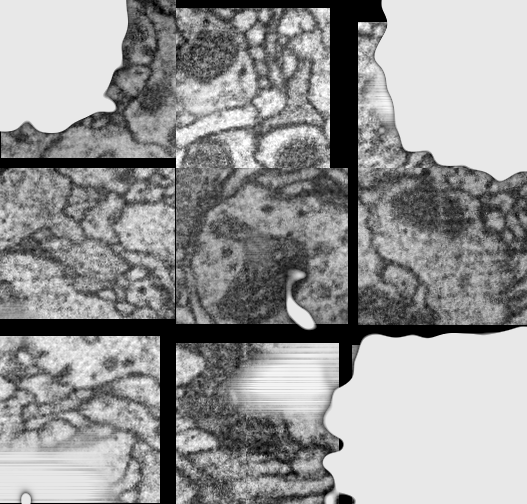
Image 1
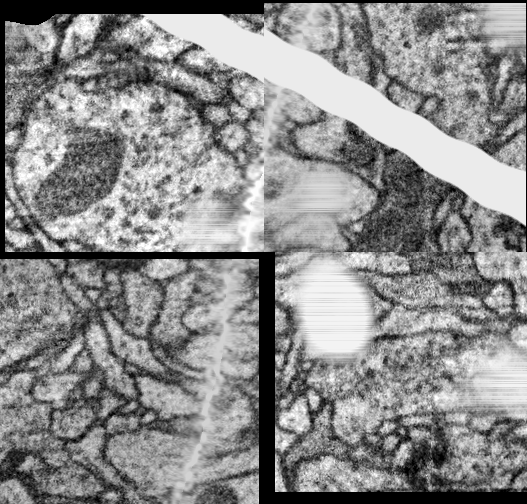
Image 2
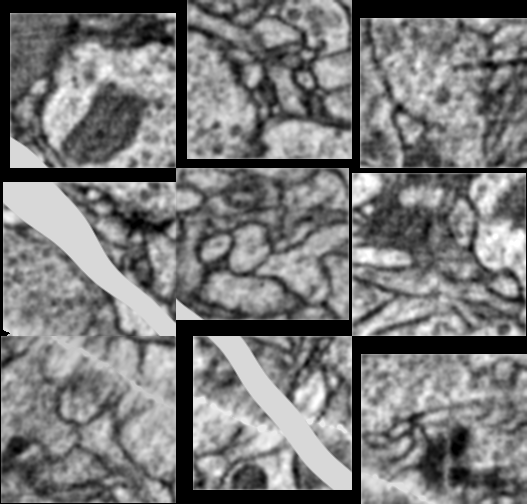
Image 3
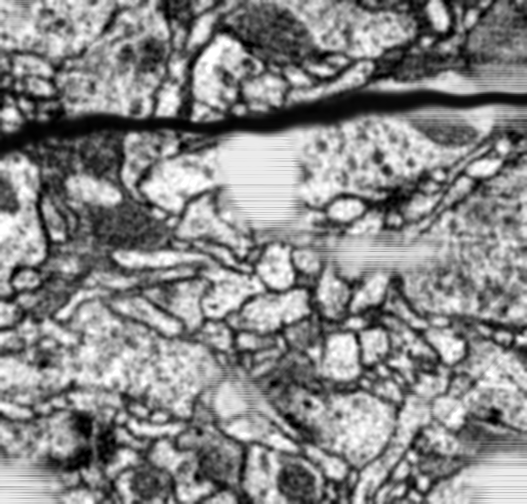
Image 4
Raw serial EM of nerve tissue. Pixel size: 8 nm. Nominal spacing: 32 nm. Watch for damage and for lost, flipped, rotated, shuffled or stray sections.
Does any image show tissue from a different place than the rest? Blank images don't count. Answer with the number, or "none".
none

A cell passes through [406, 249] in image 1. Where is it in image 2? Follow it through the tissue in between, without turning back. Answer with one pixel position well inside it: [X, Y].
[429, 44]

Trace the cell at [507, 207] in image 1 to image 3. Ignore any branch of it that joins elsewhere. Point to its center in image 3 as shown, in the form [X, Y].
[509, 54]

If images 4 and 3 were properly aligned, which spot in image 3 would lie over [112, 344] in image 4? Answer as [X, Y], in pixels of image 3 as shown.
[435, 363]

